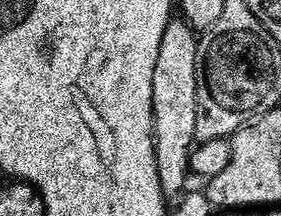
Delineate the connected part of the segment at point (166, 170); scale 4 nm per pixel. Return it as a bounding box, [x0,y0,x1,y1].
[152,16,199,200]

